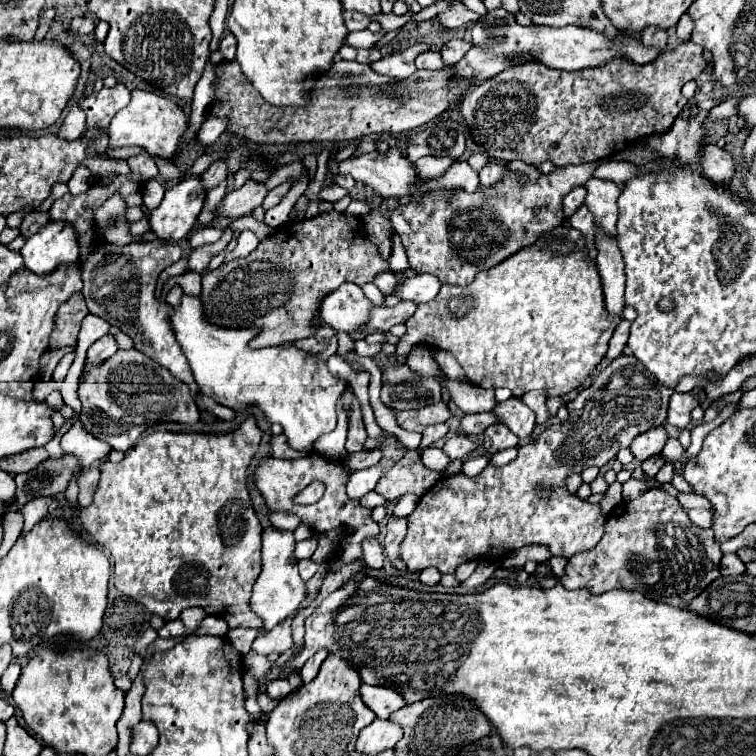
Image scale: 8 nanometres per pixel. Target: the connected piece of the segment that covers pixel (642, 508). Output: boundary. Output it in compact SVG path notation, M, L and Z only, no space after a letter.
M651 489L633 501L625 501L607 517L601 541L593 549L569 559L561 583L567 589L589 589L593 595L613 589L639 591L653 601L687 607L689 601L719 577L721 557L723 553L713 537L713 529L693 525L675 497Z

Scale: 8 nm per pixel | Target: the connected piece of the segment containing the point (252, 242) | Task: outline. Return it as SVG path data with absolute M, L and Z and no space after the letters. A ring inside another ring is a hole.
M241 231L239 237L237 237L237 247L227 255L225 261L237 259L237 257L245 257L245 255L249 255L257 245L259 245L259 239L255 237L253 231Z

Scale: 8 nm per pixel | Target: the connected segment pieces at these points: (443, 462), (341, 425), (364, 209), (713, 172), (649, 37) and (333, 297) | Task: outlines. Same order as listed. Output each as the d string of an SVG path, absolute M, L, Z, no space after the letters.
M431 445L431 447L427 447L427 449L421 453L421 461L423 461L427 467L431 467L431 469L442 473L450 459L442 449L437 449L437 447Z
M348 385L341 394L337 402L337 427L319 437L317 445L315 445L315 451L319 455L323 455L325 459L331 459L331 461L341 461L347 451L345 451L345 437L347 437L347 413L343 409L343 397L348 392Z
M352 200L347 209L343 212L343 214L348 216L364 216L369 213L371 210L371 206L366 202L361 202L357 200Z
M715 145L701 147L699 165L701 165L705 177L709 177L711 181L717 181L717 183L731 181L733 173L735 173L735 163L733 163L731 153L727 153L725 149L719 149Z
M649 27L649 29L645 29L645 33L641 33L641 41L645 43L645 47L661 51L667 45L667 33L663 29Z
M343 283L329 295L321 297L319 315L333 329L351 333L365 327L371 307L373 303L363 295L359 285Z

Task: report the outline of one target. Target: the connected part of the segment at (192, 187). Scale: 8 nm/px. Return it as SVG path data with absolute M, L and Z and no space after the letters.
M187 177L185 181L169 187L159 207L145 211L149 217L149 227L161 241L179 241L195 225L197 215L203 209L205 191L199 177Z

